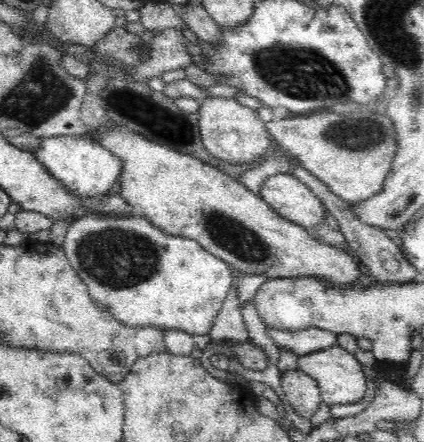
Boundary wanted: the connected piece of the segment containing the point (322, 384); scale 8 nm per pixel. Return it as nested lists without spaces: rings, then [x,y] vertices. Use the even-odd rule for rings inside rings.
[[[332,346],[332,348],[318,350],[303,356],[298,355],[297,364],[300,371],[317,382],[322,401],[327,405],[358,403],[366,394],[366,390],[368,390],[367,377],[362,364],[358,362],[356,356],[340,346]]]

